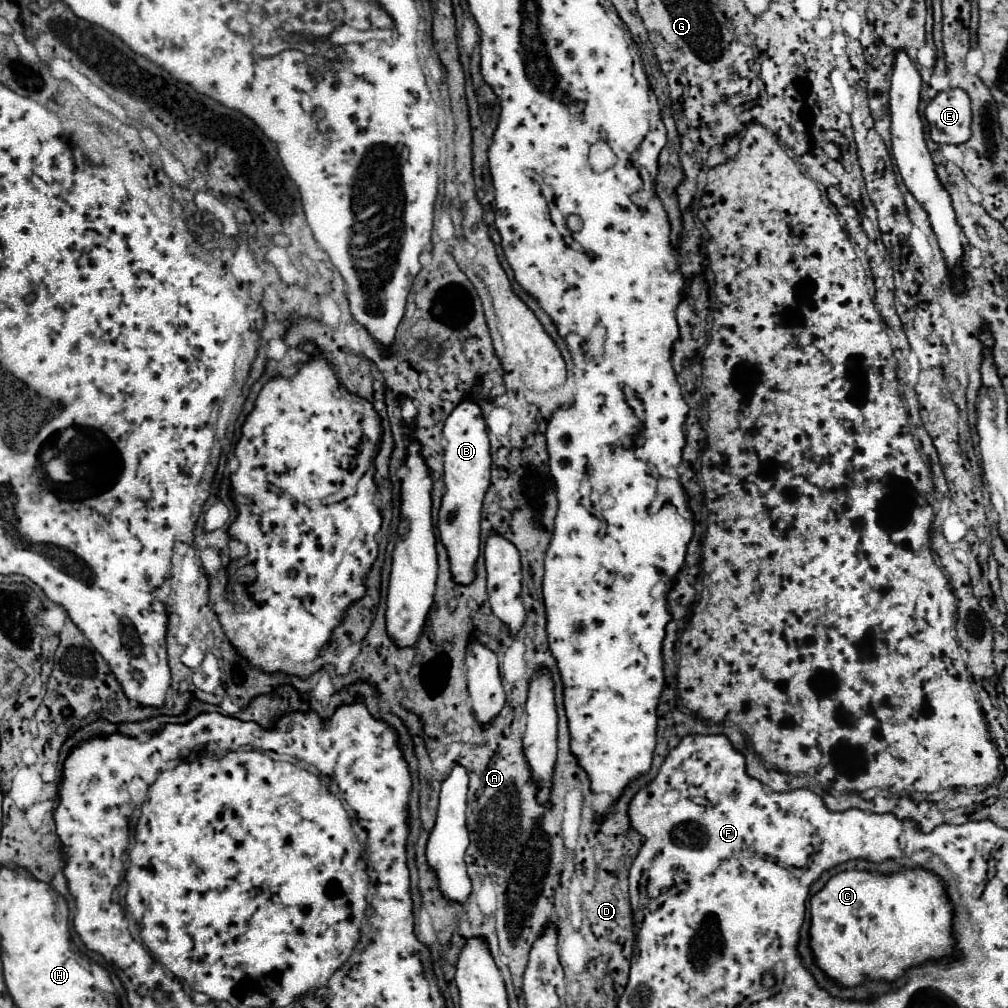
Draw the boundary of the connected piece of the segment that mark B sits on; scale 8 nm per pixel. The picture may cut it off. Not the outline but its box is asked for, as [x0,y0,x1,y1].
[438,401,490,585]

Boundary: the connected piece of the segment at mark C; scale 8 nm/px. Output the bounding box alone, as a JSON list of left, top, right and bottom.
[810,867,954,987]

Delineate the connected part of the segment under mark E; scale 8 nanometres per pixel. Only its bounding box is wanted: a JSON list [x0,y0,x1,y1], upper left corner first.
[924,89,972,143]

